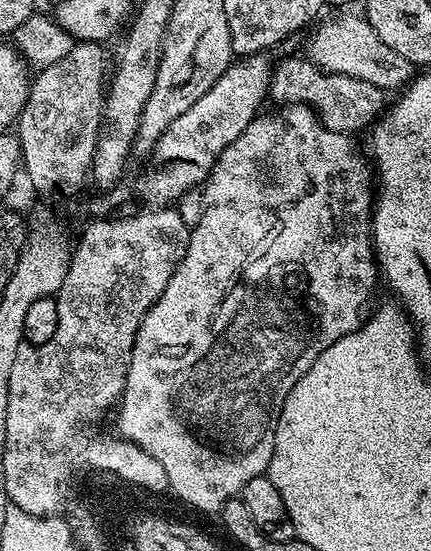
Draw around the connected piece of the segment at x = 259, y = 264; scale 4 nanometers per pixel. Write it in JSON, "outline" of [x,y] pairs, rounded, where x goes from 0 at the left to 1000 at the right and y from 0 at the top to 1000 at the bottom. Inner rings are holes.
{"outline":[[[659,189],[640,196],[633,207],[613,203],[587,214],[582,225],[561,240],[561,247],[552,247],[552,254],[536,258],[513,276],[508,290],[497,296],[487,314],[480,318],[480,323],[485,323],[483,339],[473,345],[473,383],[466,385],[464,397],[450,403],[450,408],[443,412],[432,465],[413,479],[404,501],[394,501],[394,515],[385,515],[376,537],[367,537],[367,544],[353,554],[348,566],[339,566],[339,574],[329,581],[325,601],[311,617],[306,652],[297,662],[297,688],[288,699],[283,735],[276,739],[276,744],[281,742],[278,753],[269,759],[269,773],[278,779],[276,793],[313,804],[316,809],[327,809],[339,820],[348,820],[348,828],[357,828],[357,835],[367,835],[367,842],[376,842],[376,849],[385,849],[385,864],[390,866],[397,895],[408,895],[432,917],[448,918],[455,926],[508,927],[510,920],[522,918],[531,907],[550,902],[580,871],[606,866],[619,855],[631,833],[631,808],[636,806],[640,771],[650,760],[659,721],[682,704],[682,697],[691,697],[691,690],[701,690],[701,682],[724,666],[729,653],[738,653],[738,646],[749,635],[766,632],[766,624],[775,624],[775,617],[794,617],[794,610],[812,610],[812,603],[833,599],[858,575],[854,554],[861,552],[863,532],[872,526],[872,505],[877,512],[877,485],[863,445],[861,399],[868,379],[868,309],[849,292],[849,287],[849,296],[845,296],[842,283],[826,274],[826,265],[814,258],[817,254],[805,243],[787,243],[775,236],[761,236],[742,223],[740,214],[733,211],[733,201],[722,192],[703,189]]]}

